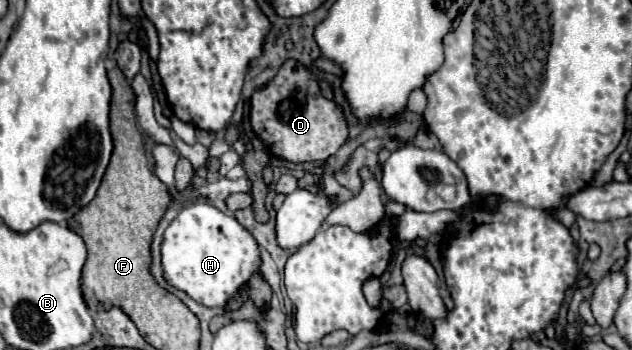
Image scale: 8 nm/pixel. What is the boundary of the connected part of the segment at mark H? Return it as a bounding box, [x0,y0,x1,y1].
[161,203,259,307]

